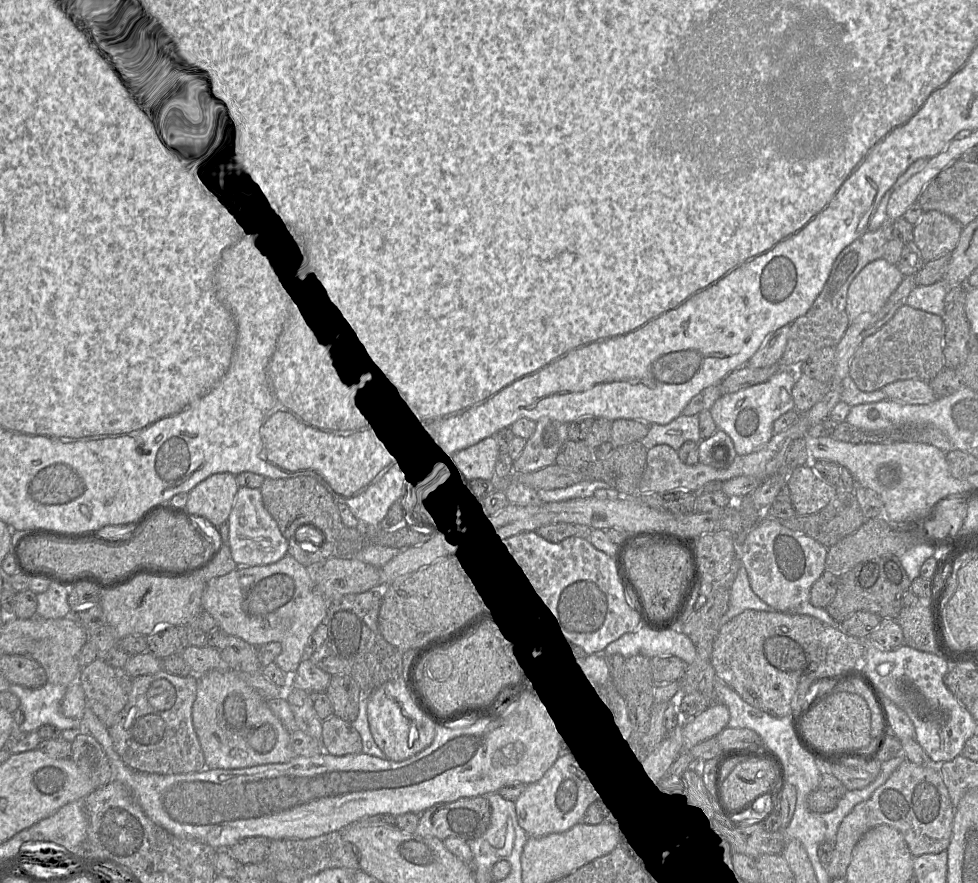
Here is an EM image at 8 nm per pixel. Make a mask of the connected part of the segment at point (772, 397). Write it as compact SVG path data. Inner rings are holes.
M784 368L768 381L736 392L724 394L717 399L710 412L718 429L732 439L738 455L750 454L759 450L775 434L773 423L781 415L795 408L792 388L796 382L796 370Z

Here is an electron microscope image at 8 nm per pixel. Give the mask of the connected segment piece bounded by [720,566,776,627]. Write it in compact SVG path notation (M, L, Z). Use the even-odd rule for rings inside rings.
M741 566L737 570L730 588L728 610L720 620L720 627L745 610L776 612L753 592L747 571L744 566Z

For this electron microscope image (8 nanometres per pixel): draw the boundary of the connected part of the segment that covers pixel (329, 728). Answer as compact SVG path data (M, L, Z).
M332 715L322 721L321 744L324 752L334 756L362 752L362 740L351 723Z

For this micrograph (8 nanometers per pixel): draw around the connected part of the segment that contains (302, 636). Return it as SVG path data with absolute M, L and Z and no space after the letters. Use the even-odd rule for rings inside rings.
M287 554L275 563L238 566L233 571L208 581L202 595L202 606L203 610L214 617L217 627L228 636L241 638L254 647L279 642L282 652L275 664L286 675L291 676L307 656L307 643L316 628L323 623L327 614L328 601L317 590L313 582L312 571Z

